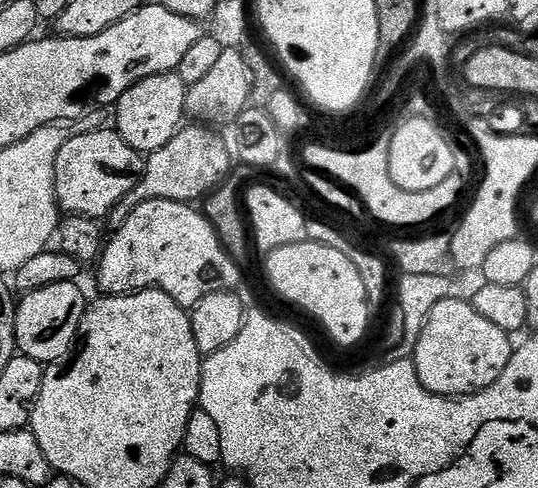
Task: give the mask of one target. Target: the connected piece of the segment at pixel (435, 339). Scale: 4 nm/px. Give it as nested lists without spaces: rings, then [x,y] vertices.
[[[449,297],[434,305],[416,346],[414,362],[418,381],[435,395],[463,397],[485,391],[490,385],[494,385],[494,381],[498,381],[498,377],[502,377],[502,369],[506,369],[514,350],[514,343],[508,340],[511,339],[509,332],[498,329],[498,325],[493,325],[491,321],[486,321],[486,317],[482,317],[482,313],[478,313],[478,309],[474,309],[471,302],[464,300],[463,303],[456,298]]]

